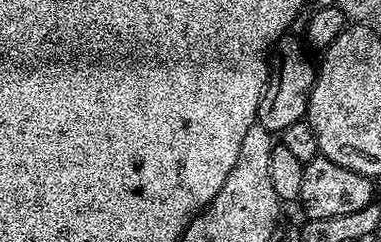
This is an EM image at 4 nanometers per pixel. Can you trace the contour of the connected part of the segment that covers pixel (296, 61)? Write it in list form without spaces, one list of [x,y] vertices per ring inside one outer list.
[[[294,34],[281,37],[269,53],[266,87],[262,89],[262,97],[258,103],[256,123],[264,126],[264,130],[271,134],[281,134],[285,128],[292,126],[292,122],[300,122],[305,117],[316,75],[315,65],[310,65],[309,54],[311,55],[307,45],[301,39],[298,41]]]

